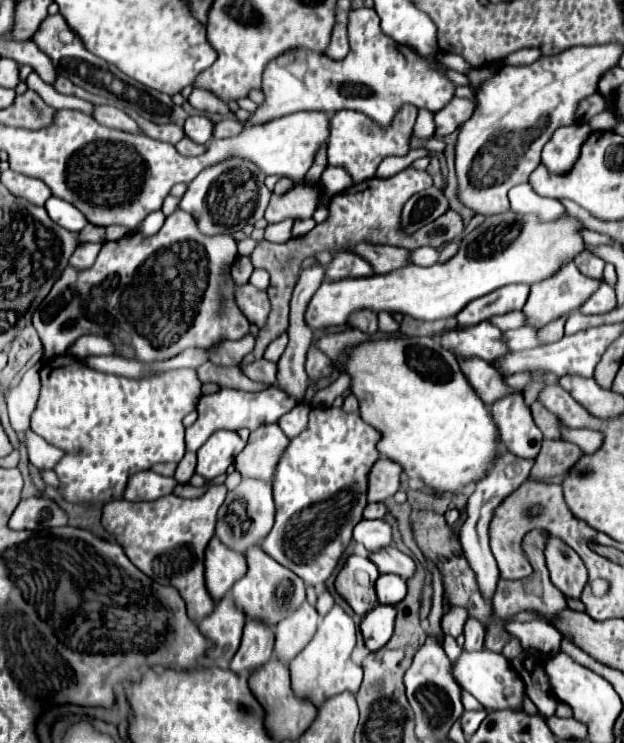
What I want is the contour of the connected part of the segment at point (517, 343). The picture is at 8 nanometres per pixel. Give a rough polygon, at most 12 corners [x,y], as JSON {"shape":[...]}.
{"shape":[[530,327],[504,331],[510,351],[532,349],[538,343]]}

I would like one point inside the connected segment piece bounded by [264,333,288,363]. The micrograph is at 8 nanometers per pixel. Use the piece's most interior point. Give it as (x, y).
(276, 348)

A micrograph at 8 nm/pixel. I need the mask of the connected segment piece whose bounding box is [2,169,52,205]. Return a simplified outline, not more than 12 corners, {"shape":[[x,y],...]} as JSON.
{"shape":[[4,171],[2,183],[16,197],[44,205],[52,193],[40,179]]}

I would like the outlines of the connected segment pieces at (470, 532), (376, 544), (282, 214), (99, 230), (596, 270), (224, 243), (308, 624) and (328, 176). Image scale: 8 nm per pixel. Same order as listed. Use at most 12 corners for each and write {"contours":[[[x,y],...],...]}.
{"contours":[[[510,451],[476,483],[460,531],[476,583],[492,599],[500,577],[488,545],[492,513],[534,461]],[[362,519],[354,527],[354,541],[368,551],[392,543],[386,521]],[[298,185],[272,195],[266,221],[308,219],[320,187]],[[88,223],[79,233],[80,242],[103,242],[105,227]],[[584,251],[576,267],[594,279],[602,279],[604,261]],[[180,209],[106,241],[34,311],[44,357],[100,333],[164,361],[242,339],[230,235]],[[304,603],[276,625],[276,659],[290,663],[312,639],[318,613]],[[328,165],[320,177],[332,197],[354,181],[344,167]]]}

